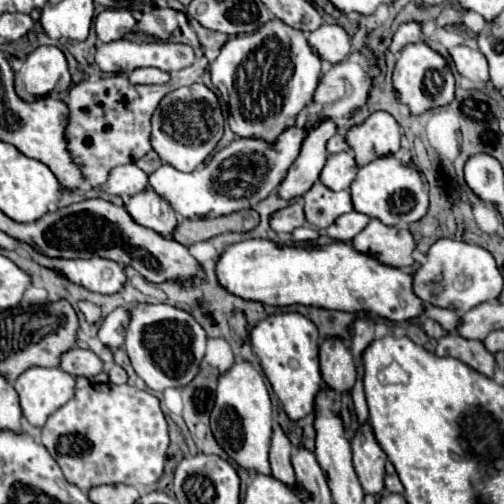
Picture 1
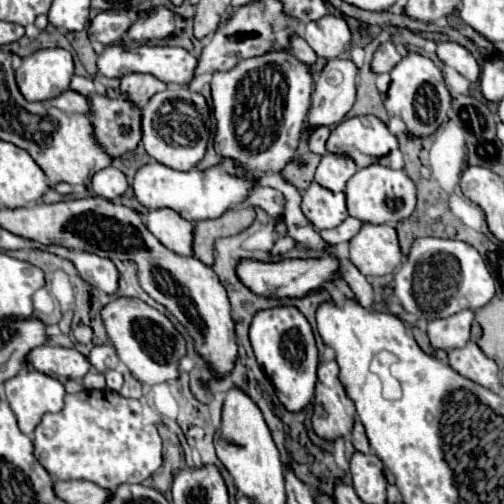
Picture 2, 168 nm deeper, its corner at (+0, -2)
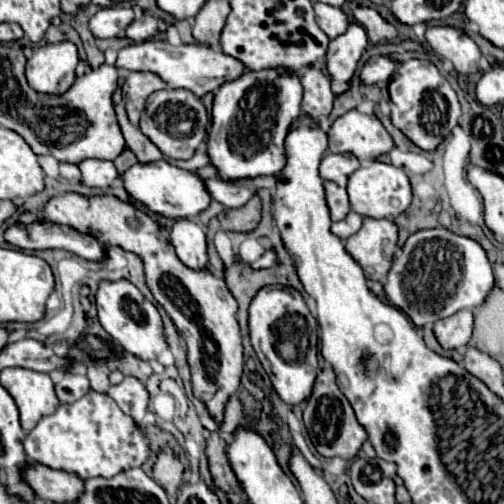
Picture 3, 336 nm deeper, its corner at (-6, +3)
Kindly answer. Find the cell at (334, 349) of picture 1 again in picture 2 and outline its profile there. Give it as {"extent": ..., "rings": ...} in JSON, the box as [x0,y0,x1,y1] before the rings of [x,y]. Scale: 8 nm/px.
{"extent":[311,363,355,441],"rings":[[[321,363],[317,369],[319,385],[315,385],[311,427],[315,435],[325,441],[337,441],[339,437],[347,437],[353,429],[355,407],[349,403],[341,381],[337,379],[337,363]]]}

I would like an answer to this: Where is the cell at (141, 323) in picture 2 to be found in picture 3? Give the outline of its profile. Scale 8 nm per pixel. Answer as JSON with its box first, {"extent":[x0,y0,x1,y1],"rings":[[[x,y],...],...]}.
{"extent":[97,280,169,362],"rings":[[[129,280],[101,282],[99,284],[99,290],[97,290],[97,314],[99,314],[99,322],[105,328],[105,332],[119,346],[123,346],[123,350],[127,350],[129,354],[137,356],[143,362],[157,360],[159,354],[169,348],[159,310],[149,300],[145,300],[141,296],[141,292]]]}

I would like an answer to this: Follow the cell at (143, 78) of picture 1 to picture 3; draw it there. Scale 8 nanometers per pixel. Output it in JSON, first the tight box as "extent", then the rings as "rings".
{"extent":[123,72,167,124],"rings":[[[129,72],[125,84],[123,84],[123,102],[129,114],[129,120],[133,124],[139,122],[139,116],[143,112],[145,100],[149,94],[167,88],[167,84],[151,72]]]}

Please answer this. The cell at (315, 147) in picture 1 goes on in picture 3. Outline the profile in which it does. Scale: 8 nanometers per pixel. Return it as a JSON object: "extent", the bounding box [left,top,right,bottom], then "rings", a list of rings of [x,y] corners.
{"extent":[327,24,367,96],"rings":[[[349,24],[343,36],[337,36],[329,42],[327,70],[331,76],[331,90],[335,96],[345,94],[351,88],[351,78],[357,70],[365,46],[367,34],[359,24]]]}

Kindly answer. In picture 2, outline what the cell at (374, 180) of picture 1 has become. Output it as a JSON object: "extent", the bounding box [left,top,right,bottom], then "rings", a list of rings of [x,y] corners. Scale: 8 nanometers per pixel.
{"extent":[345,163,415,223],"rings":[[[373,163],[365,169],[359,169],[349,181],[345,189],[347,197],[347,211],[351,217],[363,221],[363,223],[397,223],[401,219],[407,219],[415,209],[415,185],[405,175],[405,171],[393,171],[391,167],[383,167],[379,163]]]}

